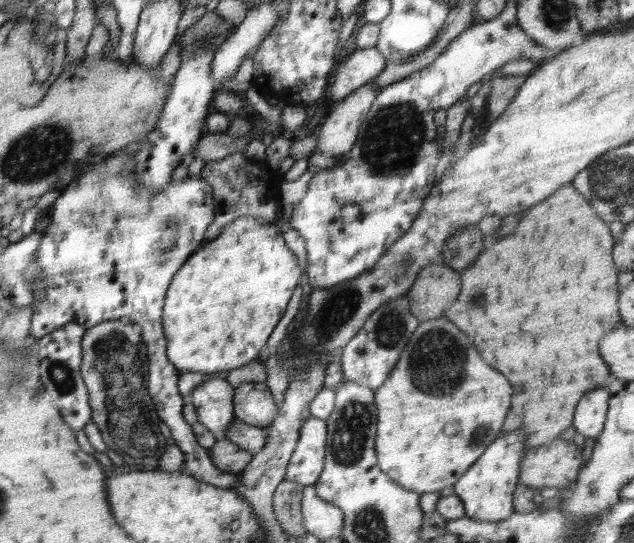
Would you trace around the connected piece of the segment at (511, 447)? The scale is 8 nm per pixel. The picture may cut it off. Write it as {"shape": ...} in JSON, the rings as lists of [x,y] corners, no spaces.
{"shape":[[[521,430],[497,438],[459,477],[454,484],[454,494],[463,502],[467,517],[481,522],[499,522],[514,513],[513,494],[518,485],[519,465],[528,450],[524,438]]]}

